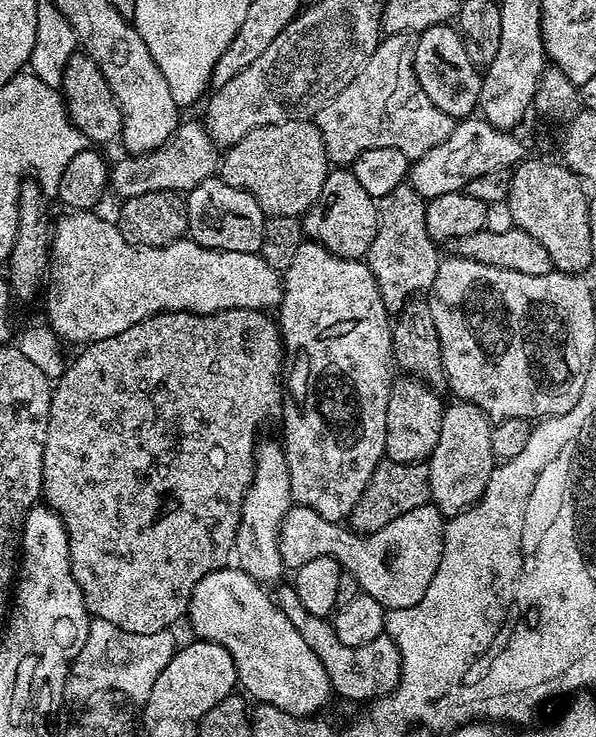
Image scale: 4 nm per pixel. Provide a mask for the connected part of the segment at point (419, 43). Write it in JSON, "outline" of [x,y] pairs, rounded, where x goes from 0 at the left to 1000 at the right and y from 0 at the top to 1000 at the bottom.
{"outline":[[[757,31],[725,34],[698,49],[698,66],[695,68],[695,100],[701,106],[701,117],[715,122],[715,133],[735,144],[735,149],[747,152],[760,160],[785,160],[805,144],[807,94],[789,84],[782,73],[780,53]]]}

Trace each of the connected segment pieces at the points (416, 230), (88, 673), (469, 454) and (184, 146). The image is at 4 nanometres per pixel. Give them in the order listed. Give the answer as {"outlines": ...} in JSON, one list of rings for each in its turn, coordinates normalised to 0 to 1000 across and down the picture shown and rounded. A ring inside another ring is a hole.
{"outlines":[[[[685,247],[671,250],[634,271],[634,318],[628,318],[614,357],[628,372],[628,383],[634,383],[634,399],[641,399],[641,410],[658,426],[673,423],[683,407],[716,398],[735,372],[742,343],[715,312],[713,275],[711,267],[700,263]]],[[[156,840],[148,848],[144,877],[121,897],[107,927],[106,948],[139,953],[166,939],[203,939],[223,957],[240,957],[265,925],[265,915],[279,909],[279,898],[295,885],[299,870],[287,856],[265,860],[218,860],[176,841]]],[[[758,545],[745,555],[742,589],[735,589],[735,605],[728,605],[715,628],[721,649],[723,682],[747,703],[765,700],[794,689],[812,674],[815,654],[832,634],[829,611],[822,611],[822,589],[827,571],[802,551]]],[[[304,167],[294,182],[270,201],[243,206],[240,212],[220,209],[206,213],[185,228],[185,255],[201,265],[203,273],[225,269],[232,263],[253,261],[299,261],[314,263],[341,244],[352,243],[366,228],[366,197],[341,167]],[[364,206],[364,212],[362,212]]]]}

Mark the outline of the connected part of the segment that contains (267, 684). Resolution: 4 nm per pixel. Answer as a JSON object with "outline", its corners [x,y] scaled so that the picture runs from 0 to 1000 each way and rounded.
{"outline":[[[378,768],[359,773],[326,795],[322,809],[315,814],[314,845],[322,845],[334,867],[359,871],[389,889],[401,932],[409,932],[408,938],[424,951],[451,955],[466,963],[480,963],[480,969],[488,972],[529,973],[542,967],[537,965],[549,958],[550,948],[559,948],[554,920],[540,898],[534,898],[534,887],[527,887],[527,882],[513,877],[513,870],[507,867],[507,860],[500,860],[500,855],[493,855],[487,839],[480,839],[461,813],[443,803],[448,802],[401,768]]]}

